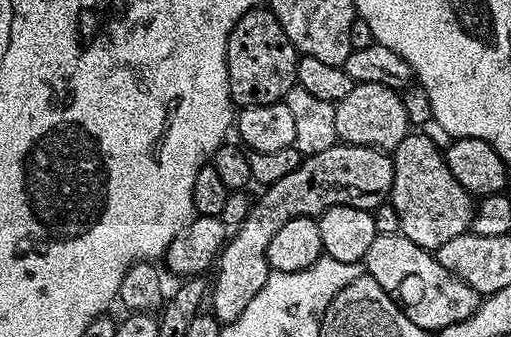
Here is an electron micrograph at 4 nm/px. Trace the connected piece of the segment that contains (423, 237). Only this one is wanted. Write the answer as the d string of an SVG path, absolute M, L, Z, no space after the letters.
M411 131L393 150L394 177L388 204L398 215L397 227L403 236L418 247L437 250L444 242L467 232L474 217L476 200L460 186L460 182L456 182L456 178L452 178L443 149L437 148L433 138L422 132L425 131Z

